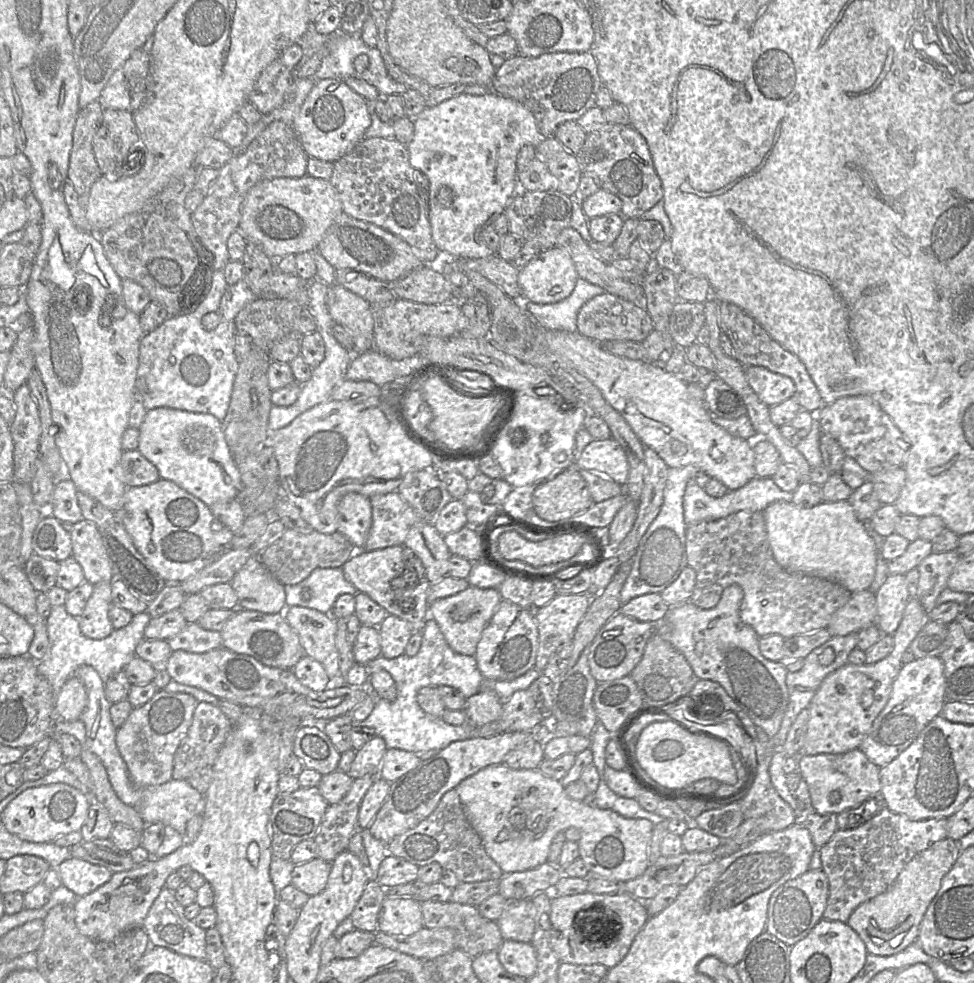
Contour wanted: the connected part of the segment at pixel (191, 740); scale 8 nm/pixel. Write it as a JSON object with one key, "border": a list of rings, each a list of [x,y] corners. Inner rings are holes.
{"border":[[[198,702],[191,725],[175,752],[172,779],[187,780],[194,771],[212,767],[232,725],[219,707],[208,702]]]}

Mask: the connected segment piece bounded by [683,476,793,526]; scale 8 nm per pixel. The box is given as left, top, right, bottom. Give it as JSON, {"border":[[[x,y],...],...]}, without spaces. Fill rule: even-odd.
{"border":[[[755,477],[743,487],[728,491],[724,496],[715,498],[708,495],[704,488],[697,485],[694,478],[687,483],[684,498],[683,510],[687,526],[702,521],[714,521],[725,518],[739,511],[763,511],[770,504],[777,501],[792,502],[793,492],[787,492],[778,487],[770,478]]]}

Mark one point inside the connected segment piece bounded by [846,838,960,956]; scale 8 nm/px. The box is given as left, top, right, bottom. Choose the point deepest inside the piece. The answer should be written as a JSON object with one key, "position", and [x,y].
{"position":[898,911]}

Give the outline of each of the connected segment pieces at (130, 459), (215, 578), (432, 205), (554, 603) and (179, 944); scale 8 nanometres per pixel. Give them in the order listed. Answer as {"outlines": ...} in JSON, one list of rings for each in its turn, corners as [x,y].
{"outlines":[[[[137,449],[123,451],[118,476],[127,487],[146,485],[160,479],[157,468]]],[[[251,548],[230,549],[179,585],[187,595],[199,593],[205,587],[218,583],[230,583],[241,567],[254,556]]],[[[491,90],[483,95],[462,93],[435,106],[426,107],[414,118],[414,135],[407,144],[409,161],[412,167],[421,171],[429,181],[429,221],[432,239],[440,251],[448,252],[457,258],[483,258],[495,254],[481,239],[481,231],[491,225],[504,212],[513,195],[518,192],[517,155],[524,145],[537,147],[543,140],[532,112],[521,103],[501,96]]],[[[591,593],[557,594],[545,606],[534,609],[539,635],[535,669],[543,671],[554,651],[567,641],[572,641],[591,600]]],[[[164,887],[150,907],[143,928],[152,946],[165,947],[178,954],[206,961],[206,930],[187,919],[184,908],[176,900],[174,892]]]]}

